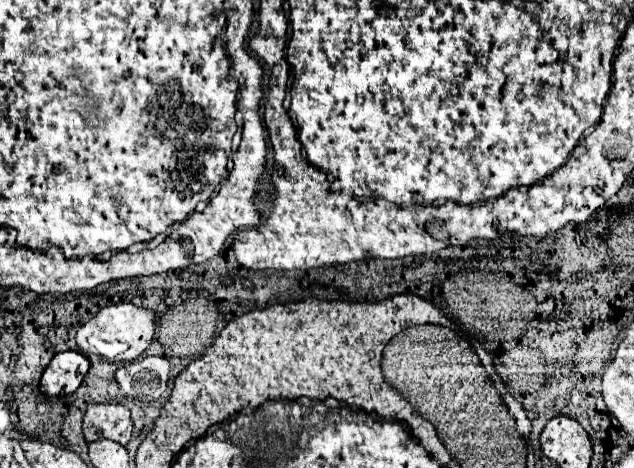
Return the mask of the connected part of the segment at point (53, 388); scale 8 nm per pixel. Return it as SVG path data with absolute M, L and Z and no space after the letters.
M59 352L41 378L41 392L45 392L47 396L75 392L81 386L89 366L89 358L79 352Z

